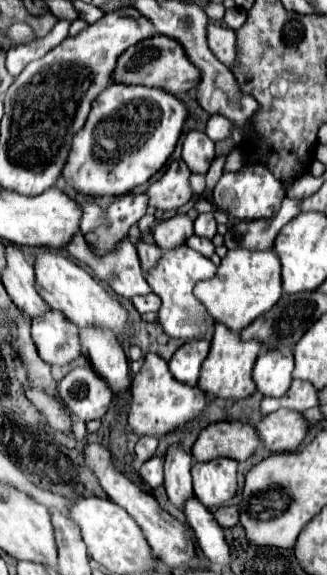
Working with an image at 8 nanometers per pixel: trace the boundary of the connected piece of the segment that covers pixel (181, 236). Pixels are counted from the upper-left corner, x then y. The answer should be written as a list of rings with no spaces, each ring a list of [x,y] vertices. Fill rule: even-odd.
[[[178,214],[174,218],[162,220],[156,228],[154,228],[154,242],[162,248],[162,250],[172,250],[182,246],[190,236],[194,234],[192,230],[192,220],[184,214]]]

